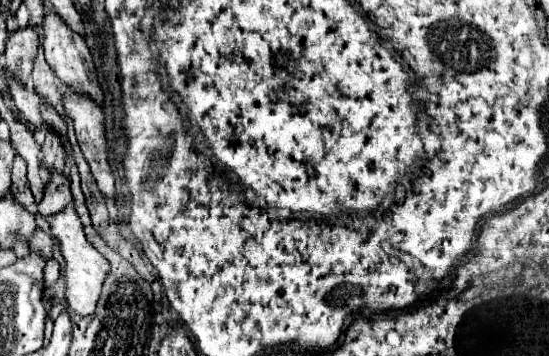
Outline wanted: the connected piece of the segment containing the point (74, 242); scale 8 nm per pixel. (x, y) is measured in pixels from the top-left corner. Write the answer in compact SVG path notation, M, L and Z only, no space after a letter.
M72 207L62 209L60 213L56 213L50 219L50 235L58 241L60 253L66 261L66 265L64 265L64 279L66 279L64 299L66 299L66 303L78 315L92 315L96 309L98 297L100 297L100 287L110 269L110 263L88 243L84 231L82 231L82 223Z

